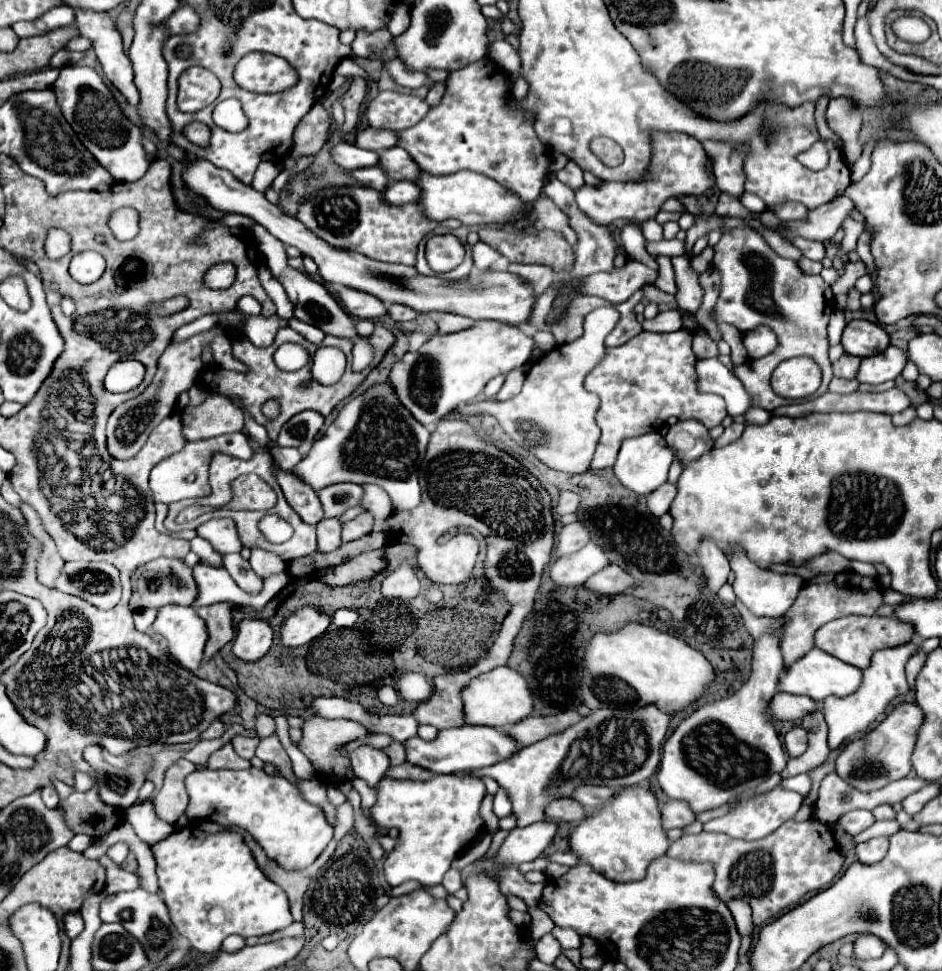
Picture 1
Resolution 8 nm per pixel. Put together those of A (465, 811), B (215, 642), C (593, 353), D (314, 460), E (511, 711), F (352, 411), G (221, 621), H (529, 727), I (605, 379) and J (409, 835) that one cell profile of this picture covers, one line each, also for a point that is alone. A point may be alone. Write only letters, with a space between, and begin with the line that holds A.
A J
B G
C
D F
E
H
I

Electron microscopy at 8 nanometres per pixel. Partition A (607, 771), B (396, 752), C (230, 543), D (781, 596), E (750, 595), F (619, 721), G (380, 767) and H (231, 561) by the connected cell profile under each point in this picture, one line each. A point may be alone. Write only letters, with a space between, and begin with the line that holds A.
A F
B
C
D E
G
H

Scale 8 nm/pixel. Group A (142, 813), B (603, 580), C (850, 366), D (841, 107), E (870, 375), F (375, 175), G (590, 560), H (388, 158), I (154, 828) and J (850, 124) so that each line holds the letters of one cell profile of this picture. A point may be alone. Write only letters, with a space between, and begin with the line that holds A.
A I
B
C
D J
E
F
G
H

